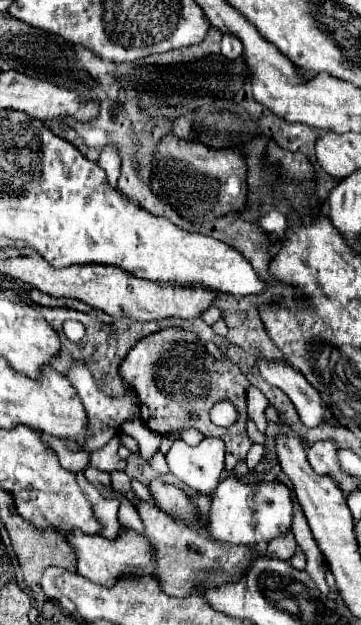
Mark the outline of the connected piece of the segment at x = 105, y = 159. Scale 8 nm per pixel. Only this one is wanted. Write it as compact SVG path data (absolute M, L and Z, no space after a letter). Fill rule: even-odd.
M107 146L103 150L103 154L99 156L97 164L107 172L107 178L111 182L111 186L115 186L117 178L119 178L119 166L121 166L121 158L117 156L117 148L115 146Z

